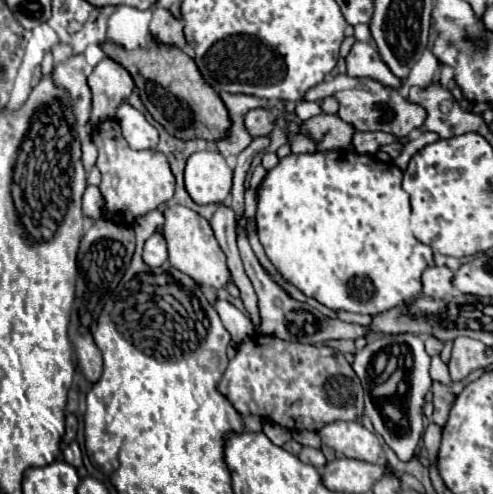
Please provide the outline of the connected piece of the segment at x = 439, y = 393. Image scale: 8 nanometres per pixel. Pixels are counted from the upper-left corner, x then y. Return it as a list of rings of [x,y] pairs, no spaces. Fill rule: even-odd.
[[[433,381],[433,405],[435,405],[435,411],[433,411],[433,421],[437,425],[445,425],[447,421],[447,415],[451,411],[451,405],[455,401],[455,395],[451,393],[451,389],[439,381]]]

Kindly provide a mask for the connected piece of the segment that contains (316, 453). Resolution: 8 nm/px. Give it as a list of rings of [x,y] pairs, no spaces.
[[[303,447],[301,453],[299,453],[299,459],[301,459],[303,463],[307,463],[307,465],[317,467],[317,469],[323,469],[323,465],[325,465],[323,453],[321,453],[319,449],[313,449],[313,447]]]

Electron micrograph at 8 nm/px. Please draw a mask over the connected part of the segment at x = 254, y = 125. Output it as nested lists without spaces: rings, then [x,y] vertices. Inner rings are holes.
[[[253,109],[247,113],[245,117],[245,123],[247,123],[247,129],[251,131],[253,137],[261,137],[261,135],[267,135],[273,127],[273,119],[269,117],[269,111],[265,109]]]

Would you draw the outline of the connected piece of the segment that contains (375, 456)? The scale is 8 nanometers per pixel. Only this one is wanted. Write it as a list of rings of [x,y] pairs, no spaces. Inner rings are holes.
[[[335,421],[319,431],[319,437],[331,449],[343,453],[345,457],[359,461],[379,463],[381,445],[375,433],[367,431],[359,421]]]

